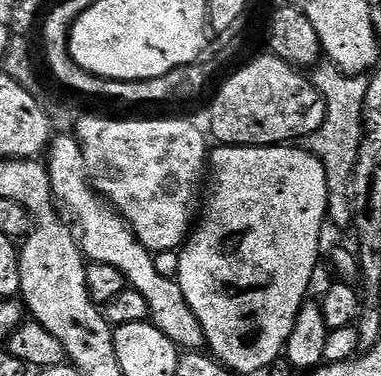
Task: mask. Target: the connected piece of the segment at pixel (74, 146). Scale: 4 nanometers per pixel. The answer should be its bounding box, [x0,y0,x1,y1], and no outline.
[45,133,205,350]

